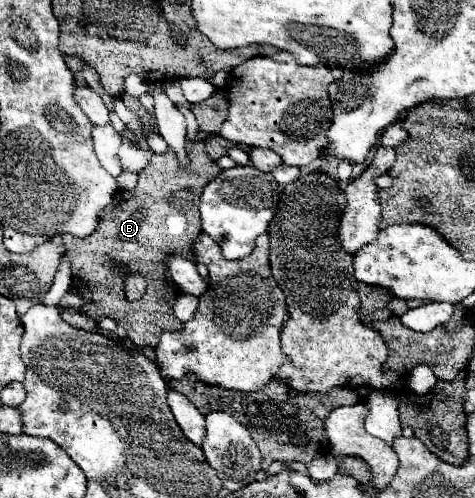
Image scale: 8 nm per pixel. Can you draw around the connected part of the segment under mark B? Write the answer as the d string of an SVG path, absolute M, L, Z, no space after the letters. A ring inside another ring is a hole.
M215 92L207 102L197 104L193 108L193 114L199 122L199 140L193 148L187 148L191 158L189 168L179 168L173 150L169 150L165 156L151 158L151 164L145 168L145 172L139 174L135 190L117 190L113 202L103 208L103 212L99 214L99 228L93 232L93 236L87 236L83 240L77 240L73 236L63 238L65 256L69 256L73 270L71 288L73 294L83 300L81 312L85 312L97 324L103 318L117 320L119 326L127 330L129 338L133 338L133 344L139 348L155 348L163 330L179 330L183 326L183 322L173 316L177 284L173 284L165 260L169 256L181 256L189 262L195 262L193 244L201 234L199 196L203 192L203 186L209 184L219 172L217 164L207 156L203 142L209 134L219 134L219 126L227 118L225 92ZM115 264L121 264L123 270L112 270ZM125 268L129 268L133 276L143 276L149 282L149 292L145 292L141 300L131 304L129 300L125 300Z

